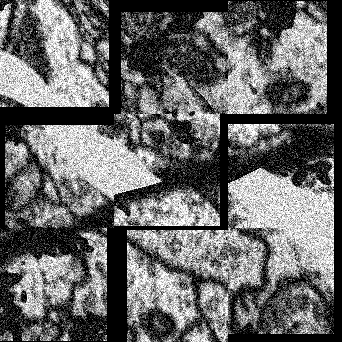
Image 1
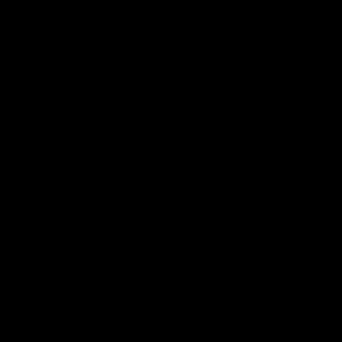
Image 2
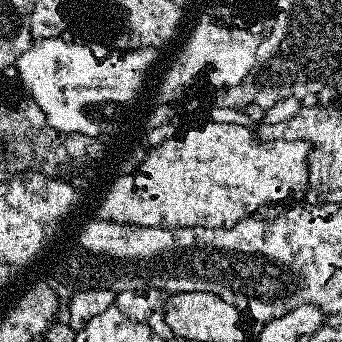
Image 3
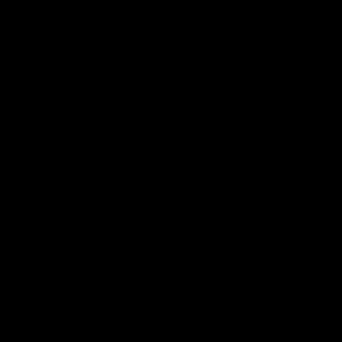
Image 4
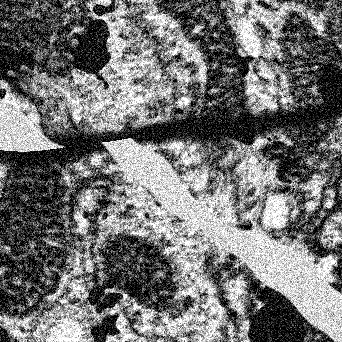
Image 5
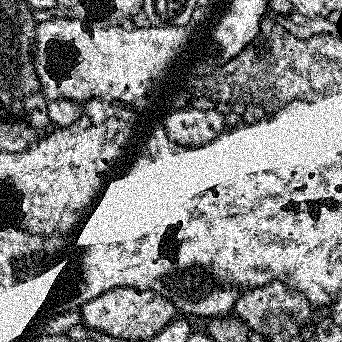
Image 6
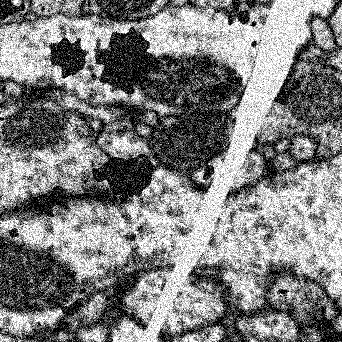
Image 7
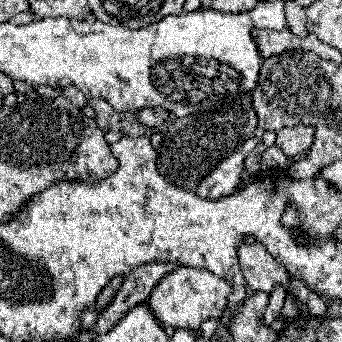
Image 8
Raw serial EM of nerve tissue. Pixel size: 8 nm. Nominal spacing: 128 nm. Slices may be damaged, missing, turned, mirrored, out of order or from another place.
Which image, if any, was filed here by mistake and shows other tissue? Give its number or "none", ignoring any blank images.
5

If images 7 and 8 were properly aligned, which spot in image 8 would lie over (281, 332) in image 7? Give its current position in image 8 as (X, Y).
(259, 324)

